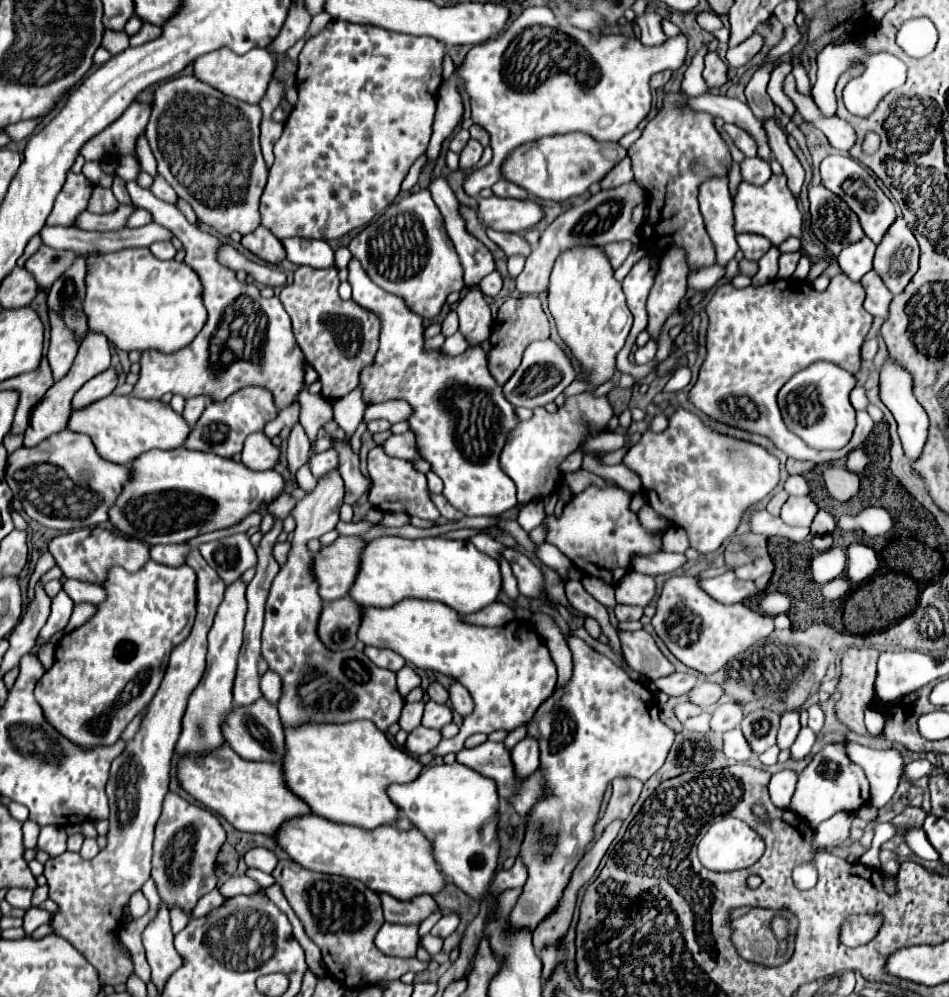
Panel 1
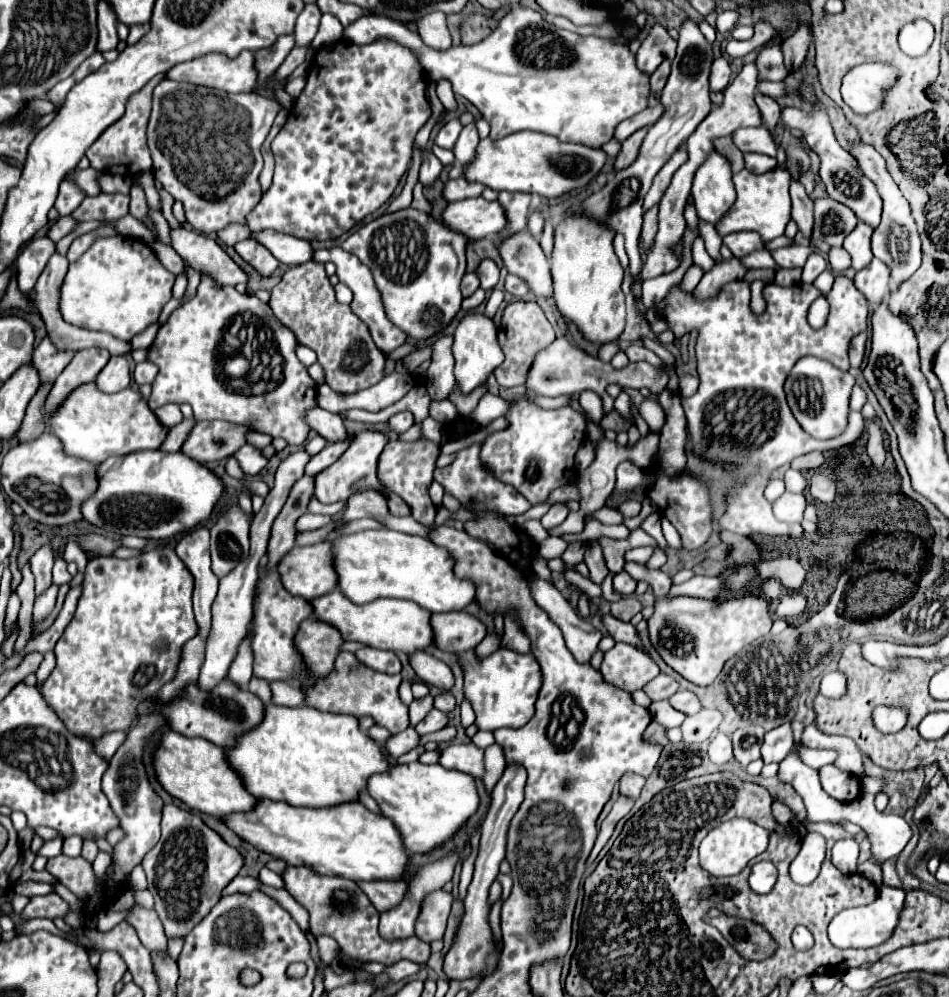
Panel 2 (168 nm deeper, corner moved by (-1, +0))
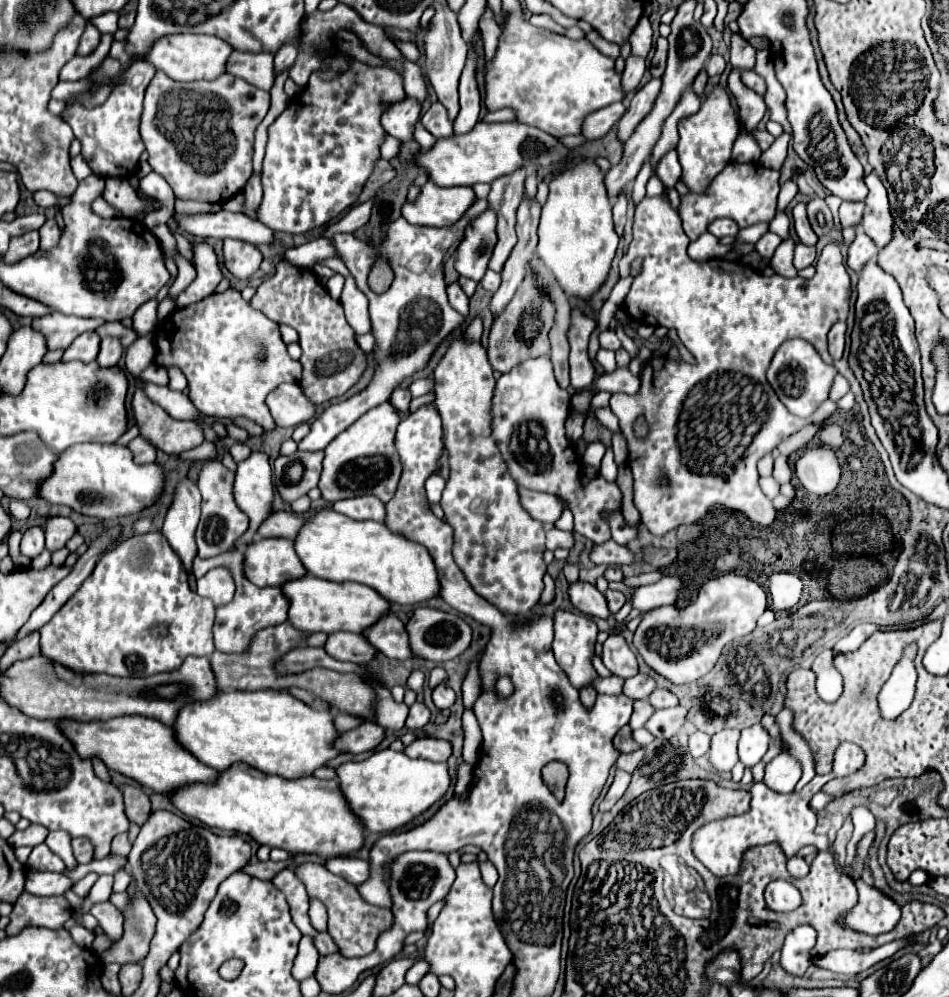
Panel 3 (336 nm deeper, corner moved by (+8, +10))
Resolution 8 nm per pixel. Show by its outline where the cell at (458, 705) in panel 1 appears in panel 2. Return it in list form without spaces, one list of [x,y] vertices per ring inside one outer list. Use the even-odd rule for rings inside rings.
[[[419,651],[419,653],[411,655],[409,659],[411,659],[411,665],[413,665],[415,673],[419,675],[419,679],[423,683],[435,685],[441,691],[451,691],[451,687],[455,685],[455,677],[453,677],[451,669],[443,661],[435,659],[433,655]]]

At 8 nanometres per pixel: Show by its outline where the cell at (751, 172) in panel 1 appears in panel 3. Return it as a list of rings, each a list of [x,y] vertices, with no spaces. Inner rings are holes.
[[[746,129],[740,131],[738,139],[734,141],[734,149],[732,149],[732,161],[738,161],[738,163],[752,163],[752,161],[758,161],[762,155],[756,139],[752,133],[748,133]]]

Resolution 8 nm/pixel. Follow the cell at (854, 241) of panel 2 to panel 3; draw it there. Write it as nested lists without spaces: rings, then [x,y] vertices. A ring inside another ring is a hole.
[[[844,201],[840,205],[840,213],[838,213],[842,227],[860,223],[862,221],[862,211],[864,211],[864,203],[862,201]]]

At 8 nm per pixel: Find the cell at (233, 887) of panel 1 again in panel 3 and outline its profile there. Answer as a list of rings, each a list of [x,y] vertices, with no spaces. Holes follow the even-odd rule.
[[[302,937],[300,947],[298,947],[298,955],[294,959],[292,975],[298,977],[298,981],[304,981],[310,975],[314,975],[316,965],[318,965],[318,951],[316,951],[314,943],[308,937]]]

